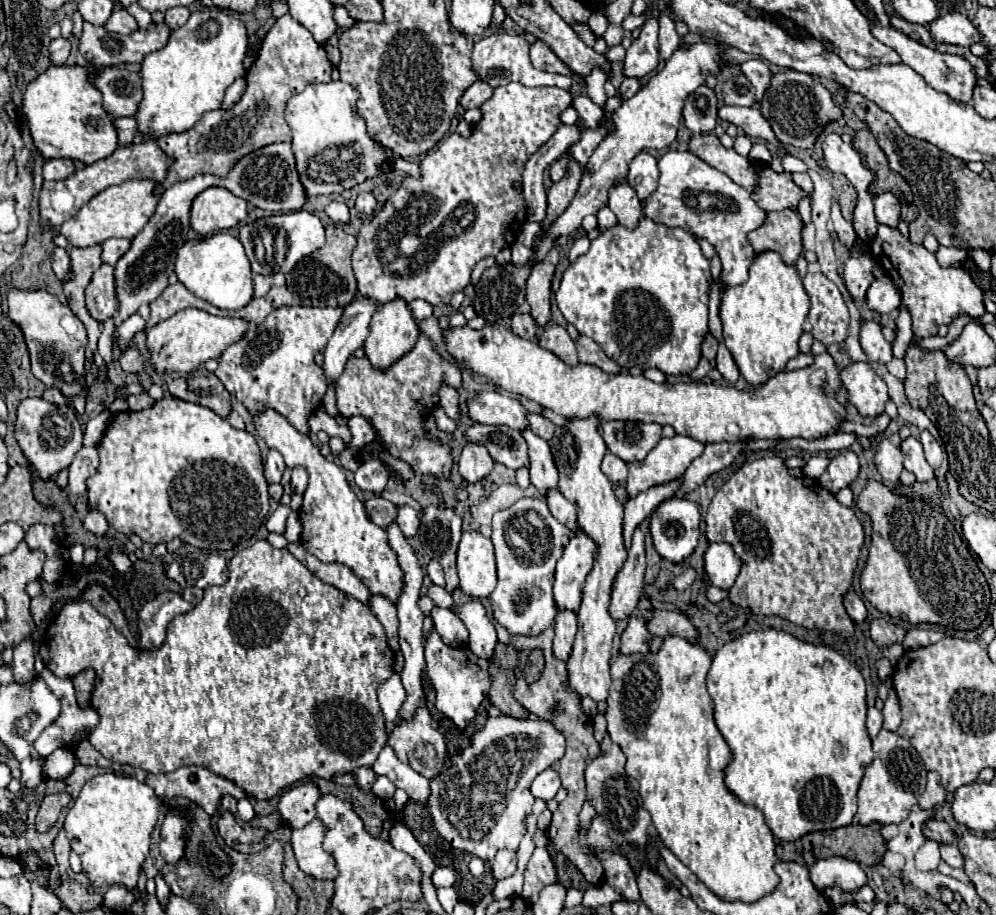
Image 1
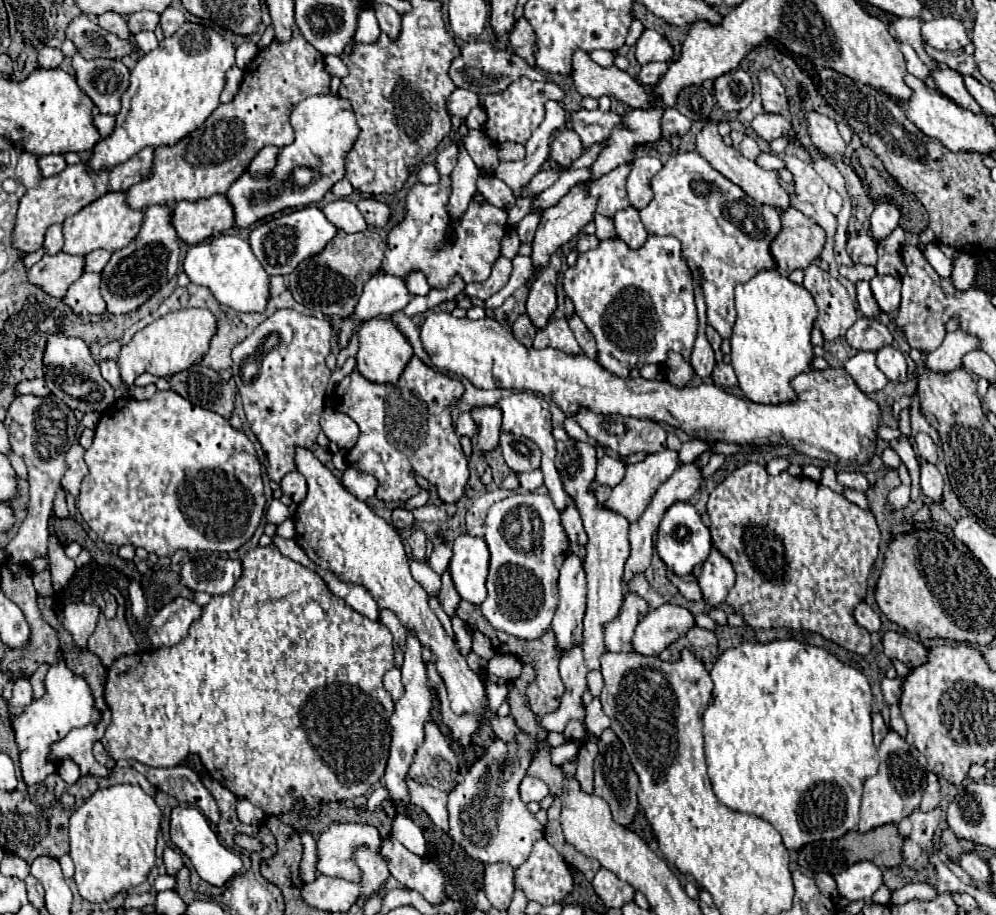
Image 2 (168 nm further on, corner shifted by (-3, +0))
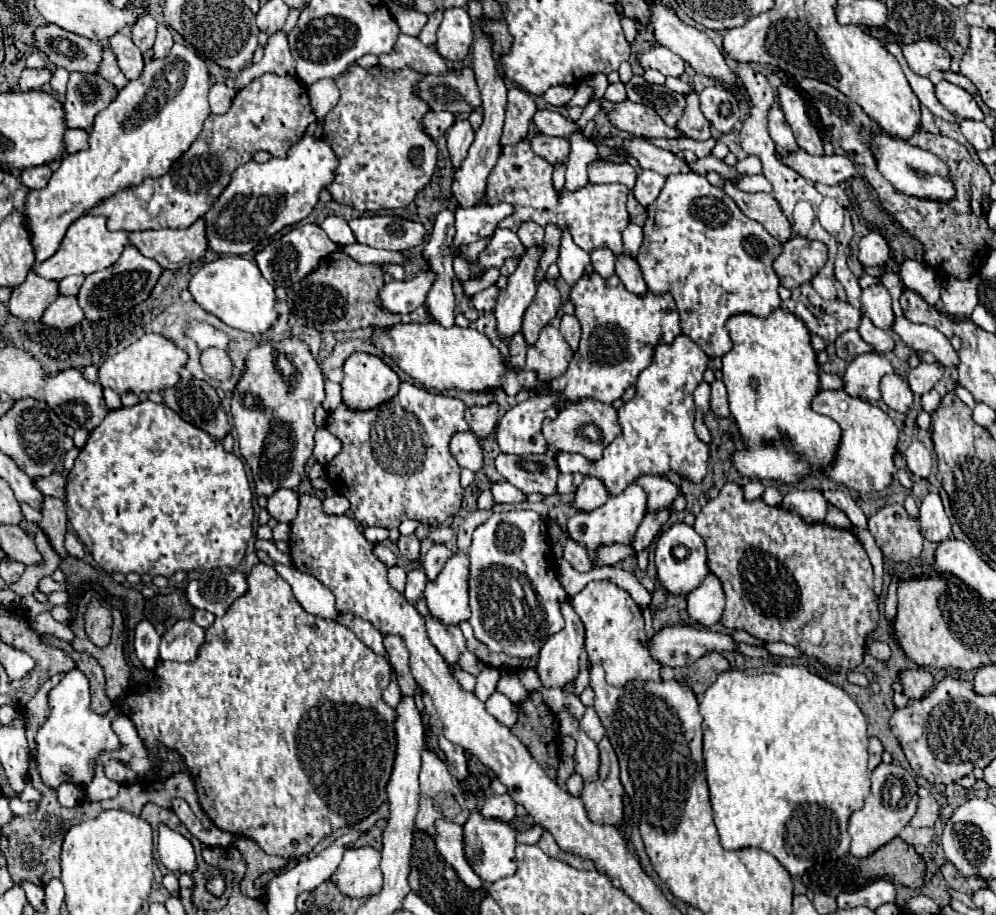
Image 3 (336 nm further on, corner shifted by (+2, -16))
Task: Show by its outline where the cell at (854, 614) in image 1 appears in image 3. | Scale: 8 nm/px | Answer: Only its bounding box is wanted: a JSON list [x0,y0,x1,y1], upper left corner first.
[868,642,890,662]

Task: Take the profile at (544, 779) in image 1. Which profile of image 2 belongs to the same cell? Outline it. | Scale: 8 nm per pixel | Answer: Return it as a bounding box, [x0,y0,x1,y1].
[519,776,551,802]

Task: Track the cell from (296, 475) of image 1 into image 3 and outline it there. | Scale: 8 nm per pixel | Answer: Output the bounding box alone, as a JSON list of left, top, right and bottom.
[268,488,298,522]

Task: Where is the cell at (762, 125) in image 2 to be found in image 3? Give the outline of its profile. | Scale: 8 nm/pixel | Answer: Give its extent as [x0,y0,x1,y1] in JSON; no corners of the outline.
[780,150,862,186]

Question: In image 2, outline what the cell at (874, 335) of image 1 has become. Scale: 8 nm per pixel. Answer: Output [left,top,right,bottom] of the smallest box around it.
[877,346,907,382]

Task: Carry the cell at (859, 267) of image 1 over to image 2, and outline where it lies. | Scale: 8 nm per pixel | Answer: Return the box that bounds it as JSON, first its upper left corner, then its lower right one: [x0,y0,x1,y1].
[855,280,881,318]

